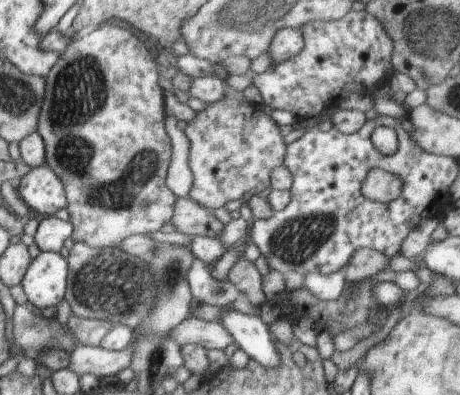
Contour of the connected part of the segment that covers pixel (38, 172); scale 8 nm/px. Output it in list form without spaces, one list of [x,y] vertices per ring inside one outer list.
[[[47,165],[32,167],[32,170],[26,176],[22,176],[18,194],[38,217],[56,215],[59,210],[68,206],[66,190],[62,180]]]

